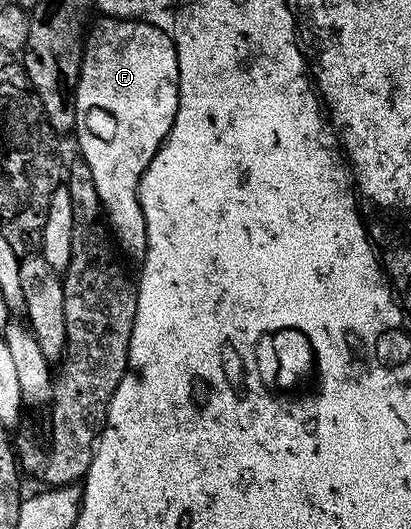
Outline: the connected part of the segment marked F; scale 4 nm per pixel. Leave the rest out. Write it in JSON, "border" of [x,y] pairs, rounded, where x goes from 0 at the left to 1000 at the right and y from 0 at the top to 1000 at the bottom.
{"border":[[[270,32],[246,38],[209,68],[204,119],[195,125],[195,151],[185,163],[180,265],[195,276],[192,299],[204,301],[209,312],[219,312],[219,327],[229,327],[229,350],[238,350],[238,372],[253,389],[258,420],[290,473],[304,484],[341,486],[360,461],[355,418],[341,393],[341,336],[406,263],[433,214],[433,108],[423,78],[392,51],[348,40]]]}

